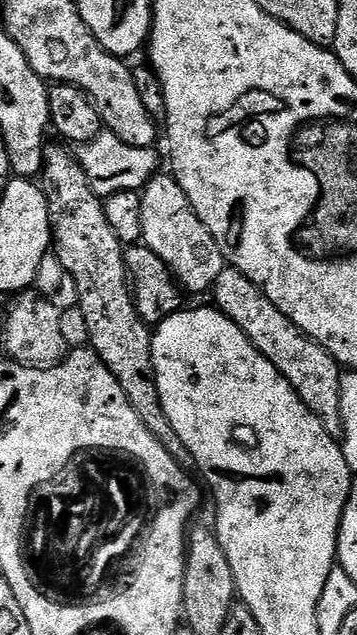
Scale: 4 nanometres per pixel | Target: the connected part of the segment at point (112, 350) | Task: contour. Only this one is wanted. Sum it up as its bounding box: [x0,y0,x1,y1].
[39,147,194,470]

